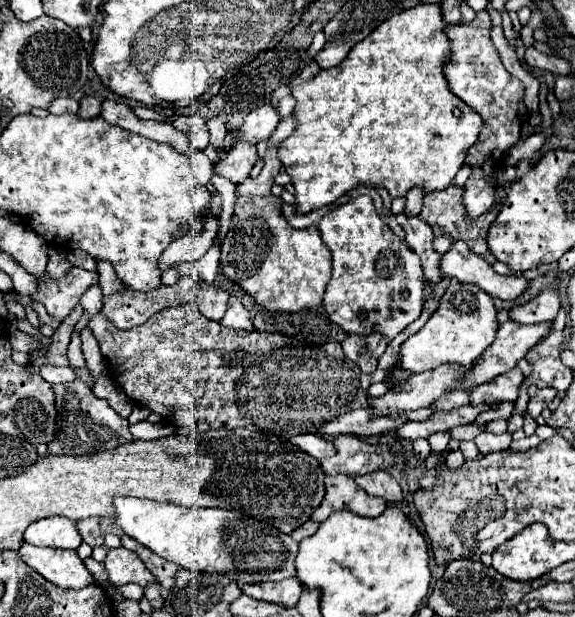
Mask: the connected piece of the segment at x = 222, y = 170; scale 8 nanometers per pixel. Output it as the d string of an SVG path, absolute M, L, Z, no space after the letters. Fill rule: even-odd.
M238 141L230 151L228 155L222 155L220 163L214 167L214 171L234 183L242 183L254 163L258 161L258 151L256 151L256 143L250 143L250 141Z

